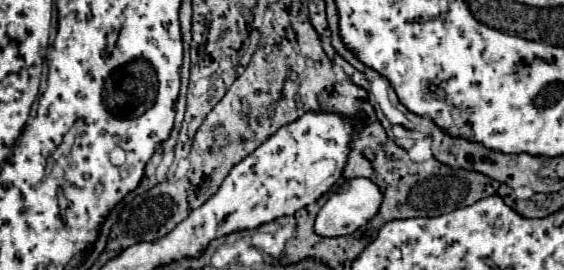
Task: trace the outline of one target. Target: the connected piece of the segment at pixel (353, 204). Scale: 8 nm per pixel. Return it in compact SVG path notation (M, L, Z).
M355 177L349 179L337 193L331 195L331 199L321 207L317 221L315 221L315 231L323 237L339 237L339 235L349 235L357 229L361 229L363 225L367 225L379 211L383 201L383 193L379 191L379 187L365 177Z

